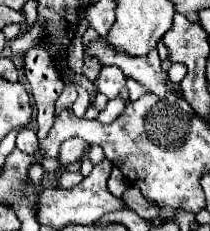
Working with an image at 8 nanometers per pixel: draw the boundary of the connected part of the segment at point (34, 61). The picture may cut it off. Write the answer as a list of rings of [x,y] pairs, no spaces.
[[[33,46],[25,52],[23,72],[37,104],[37,136],[43,140],[55,120],[55,100],[63,92],[63,82],[43,46]]]

